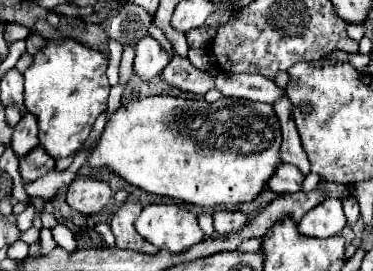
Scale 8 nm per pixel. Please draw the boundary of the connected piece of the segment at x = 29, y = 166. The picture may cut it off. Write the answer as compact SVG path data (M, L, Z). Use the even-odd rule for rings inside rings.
M41 145L33 147L33 151L29 151L29 155L19 157L19 173L25 183L39 179L41 175L45 175L51 169L55 169L55 161L51 155L45 155L45 149Z

